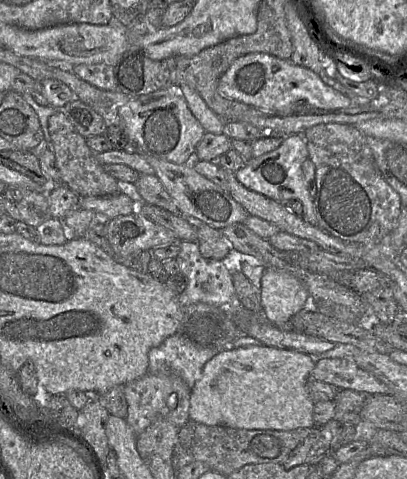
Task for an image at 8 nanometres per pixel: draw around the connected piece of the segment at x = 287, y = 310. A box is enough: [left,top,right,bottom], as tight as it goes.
[261,268,310,327]

